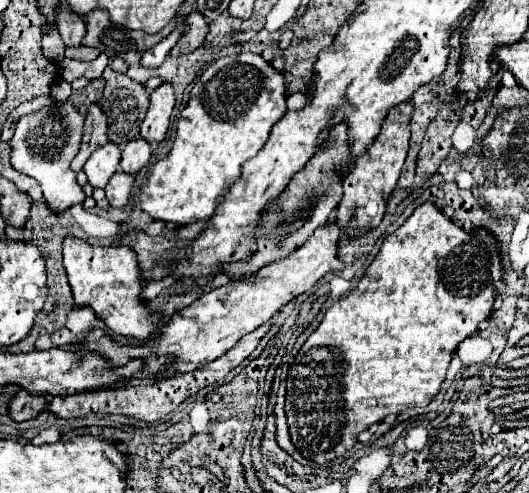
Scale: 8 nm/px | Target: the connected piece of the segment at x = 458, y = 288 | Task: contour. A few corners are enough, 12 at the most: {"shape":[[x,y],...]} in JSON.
{"shape":[[426,201],[294,357],[326,465],[426,407],[492,313],[498,239]]}

